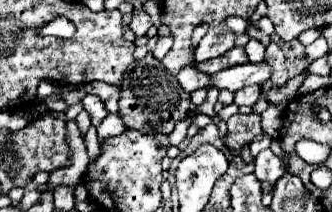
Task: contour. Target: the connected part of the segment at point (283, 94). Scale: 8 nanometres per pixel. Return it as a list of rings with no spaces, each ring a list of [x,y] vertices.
[[[307,71],[295,75],[295,77],[289,79],[283,87],[273,87],[273,89],[269,91],[267,99],[269,99],[271,103],[287,103],[287,101],[291,101],[293,97],[297,97],[297,89],[299,89],[301,83],[305,81],[305,77],[307,77]]]

